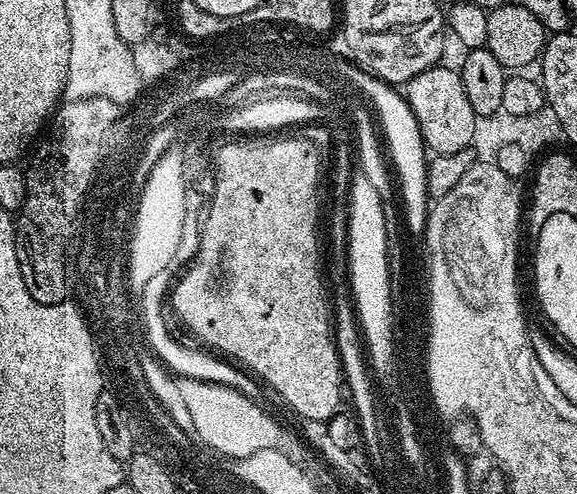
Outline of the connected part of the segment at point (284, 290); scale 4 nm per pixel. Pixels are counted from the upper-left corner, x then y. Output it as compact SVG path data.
M286 134L281 138L234 138L231 140L234 141L224 145L214 156L214 164L218 169L212 176L212 182L220 189L220 195L214 199L212 226L206 228L204 258L193 255L192 265L194 267L188 269L182 277L179 275L176 280L178 285L175 283L172 288L172 294L174 292L179 300L180 312L178 316L204 343L211 344L211 346L206 346L211 349L219 348L219 350L214 349L219 353L227 352L227 354L222 353L227 357L235 356L235 358L230 358L249 369L255 377L263 376L286 399L287 406L292 411L299 412L306 422L312 422L316 418L329 420L335 412L339 411L338 399L341 398L342 392L344 396L344 377L338 347L335 344L335 337L332 335L332 308L328 303L328 297L323 292L317 291L319 277L318 273L312 270L312 186L316 180L316 166L313 157L316 150L315 141L313 139L310 139L311 141L297 140L294 134Z

